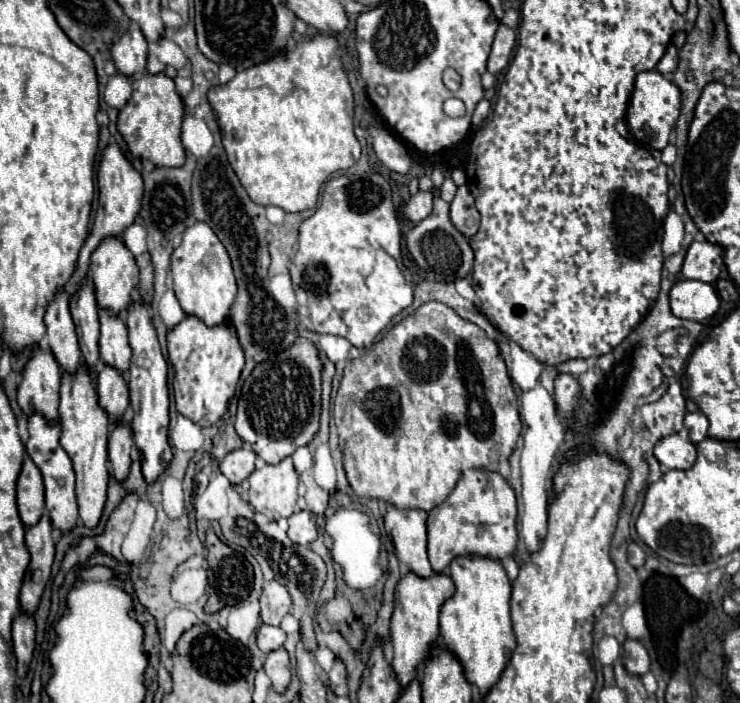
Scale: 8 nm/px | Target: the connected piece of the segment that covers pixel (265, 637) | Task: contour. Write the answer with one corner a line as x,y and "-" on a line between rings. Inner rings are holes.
262,624
258,630
258,648
266,654
274,652
276,648
282,648
284,640
286,640
286,634
278,626

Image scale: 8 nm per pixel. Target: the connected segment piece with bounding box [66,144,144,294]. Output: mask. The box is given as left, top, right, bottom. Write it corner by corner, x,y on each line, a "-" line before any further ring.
108,144
106,150
102,152
102,160
98,166
98,210
96,210
96,218
94,218
94,226
90,236
86,238
82,250
80,250
80,258
78,258
78,266
76,272
70,278
70,284
66,288
68,294
72,294
80,282
86,276
88,270
88,262
90,262
90,254
92,250
108,236
120,236
136,218
138,210
140,210
140,200
142,200
142,192
144,192
144,184
142,184
142,176
138,170
134,170
134,166
130,164
130,160
122,154
118,144

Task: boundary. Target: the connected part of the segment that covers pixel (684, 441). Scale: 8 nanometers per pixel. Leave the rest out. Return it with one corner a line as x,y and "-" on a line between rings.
683,427
676,434
662,438
654,448
654,456
670,470
688,470
696,460
696,446
690,442
689,432

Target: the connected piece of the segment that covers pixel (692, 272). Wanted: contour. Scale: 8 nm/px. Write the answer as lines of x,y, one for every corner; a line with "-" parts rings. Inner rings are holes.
708,240
692,242
684,258
682,276
688,280
714,282
720,274
720,266
722,266
722,248
718,244
712,244

